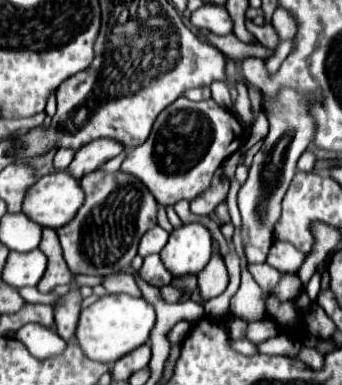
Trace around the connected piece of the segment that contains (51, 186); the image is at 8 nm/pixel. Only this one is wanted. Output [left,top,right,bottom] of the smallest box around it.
[24,172,84,228]

